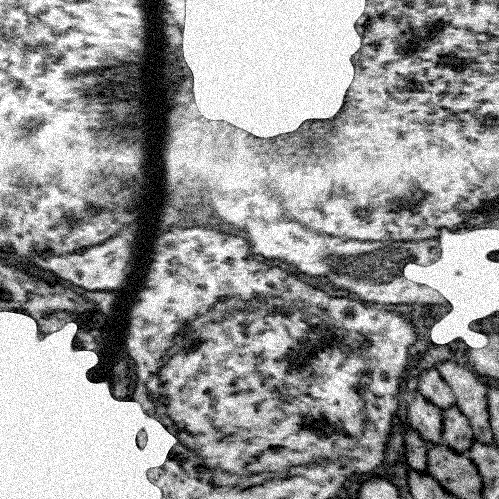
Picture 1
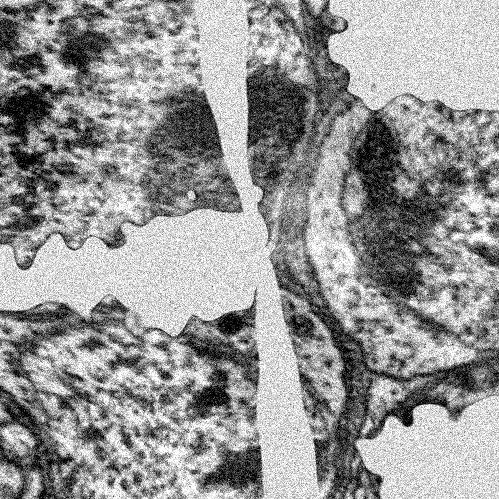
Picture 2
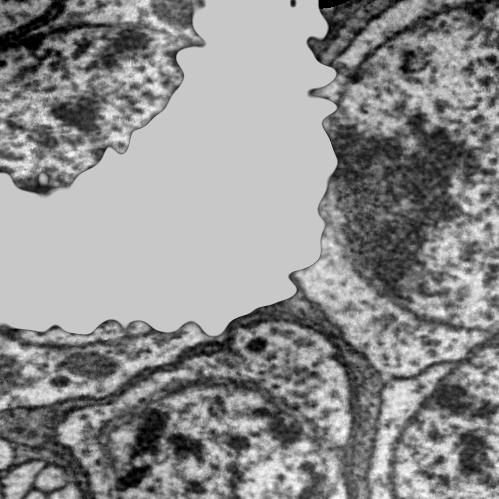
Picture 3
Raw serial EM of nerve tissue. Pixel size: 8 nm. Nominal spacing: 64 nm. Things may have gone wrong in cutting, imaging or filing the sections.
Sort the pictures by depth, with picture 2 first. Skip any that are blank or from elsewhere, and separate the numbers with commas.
2, 3, 1

